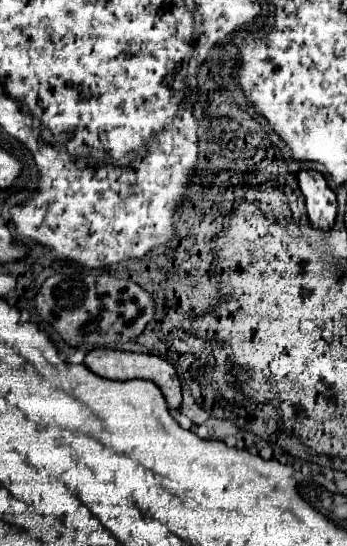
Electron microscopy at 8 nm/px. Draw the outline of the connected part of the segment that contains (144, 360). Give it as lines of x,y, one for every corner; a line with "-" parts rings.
94,349
94,351
90,351
90,353
86,355
84,365
86,365
92,373
96,373
96,375
100,375
100,377
104,377
104,379
118,379
118,381
126,381
126,379
150,379
150,381
154,381
154,383
160,387
160,391
162,391
162,395
164,395
164,399
166,399
166,403
168,403
170,409
178,409
180,403
182,403
182,391
180,391
178,373
176,373
176,369
174,369
166,359
162,359
162,357
146,355
146,353

